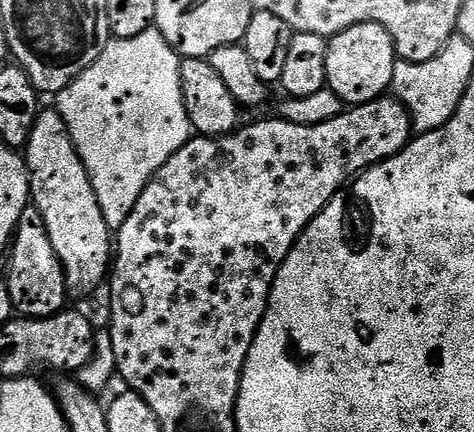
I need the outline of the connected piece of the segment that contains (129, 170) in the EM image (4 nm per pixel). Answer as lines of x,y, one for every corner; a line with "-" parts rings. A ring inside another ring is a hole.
155,27
142,31
142,35
134,35
134,39
113,39
98,55
98,59
74,83
70,83
61,93
55,94
54,107
62,115
72,136
74,147
82,159
88,172
90,183
94,187
94,195
98,199
98,207
102,207
102,215
108,228
119,231
122,223
130,219
130,211
134,211
134,203
146,191
150,179
193,136
194,130
186,115
186,103
182,99
182,83
180,82
181,56
175,53
162,39

